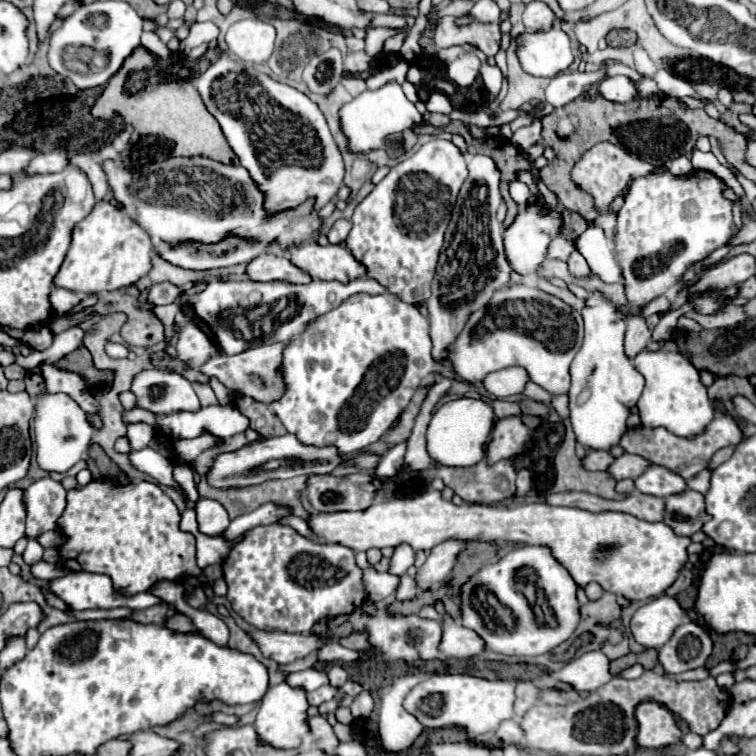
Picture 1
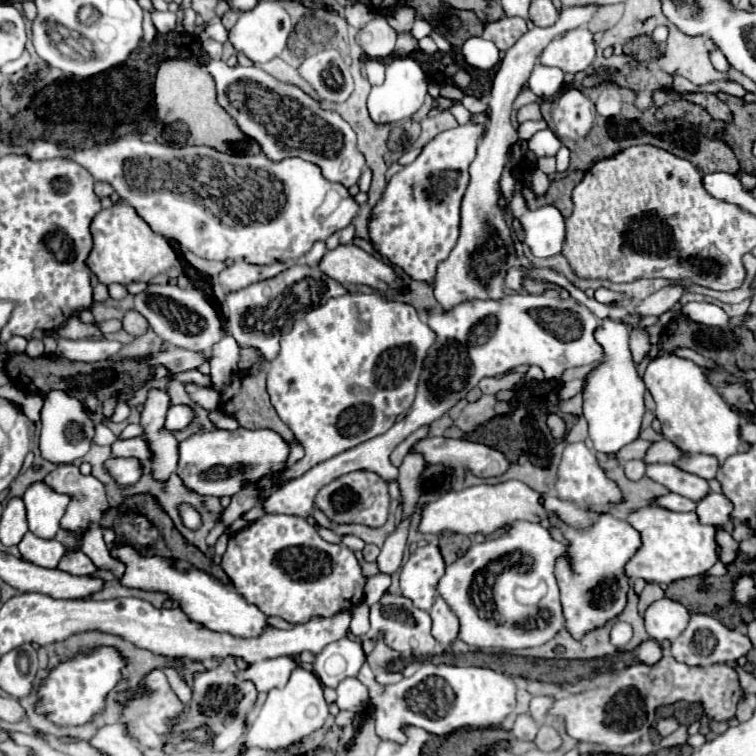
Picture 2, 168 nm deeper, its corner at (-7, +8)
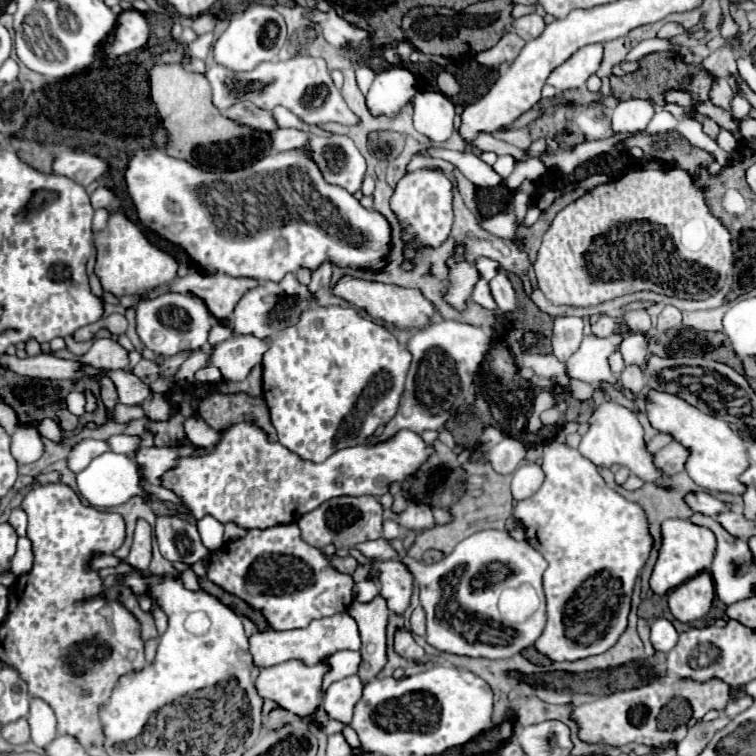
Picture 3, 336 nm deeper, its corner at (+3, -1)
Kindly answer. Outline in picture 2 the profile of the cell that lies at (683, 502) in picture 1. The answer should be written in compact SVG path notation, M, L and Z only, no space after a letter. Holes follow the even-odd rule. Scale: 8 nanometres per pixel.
M711 494L697 502L697 516L699 520L703 520L703 524L713 524L721 528L731 522L731 512L733 504L725 494Z

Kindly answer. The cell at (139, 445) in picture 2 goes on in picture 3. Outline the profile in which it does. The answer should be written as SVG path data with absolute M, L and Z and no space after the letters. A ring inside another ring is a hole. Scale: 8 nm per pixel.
M91 439L81 441L69 453L69 469L79 473L89 465L89 461L93 461L93 457L99 457L101 453L107 453L107 451L109 451L107 441L91 441Z

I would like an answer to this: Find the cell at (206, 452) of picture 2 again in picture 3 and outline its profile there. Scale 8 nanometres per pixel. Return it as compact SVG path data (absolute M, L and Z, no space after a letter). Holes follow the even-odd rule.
M177 445L177 447L141 447L135 461L139 465L139 473L151 483L161 487L161 477L177 465L179 457L203 457L209 453L209 447L197 445Z

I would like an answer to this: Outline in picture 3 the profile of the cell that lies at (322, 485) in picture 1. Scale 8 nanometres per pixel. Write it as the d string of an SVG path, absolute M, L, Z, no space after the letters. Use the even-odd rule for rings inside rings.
M333 497L333 501L323 501L317 509L305 513L305 517L299 517L297 525L301 529L301 537L321 549L323 545L347 545L347 543L363 543L369 539L379 539L383 533L383 507L379 517L379 501L375 497Z

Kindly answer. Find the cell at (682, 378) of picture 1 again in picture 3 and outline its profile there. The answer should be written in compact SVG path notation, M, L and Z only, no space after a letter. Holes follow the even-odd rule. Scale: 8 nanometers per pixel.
M657 389L645 391L645 411L651 425L659 433L669 433L669 437L689 449L689 461L685 461L685 469L699 487L733 495L741 495L745 491L745 485L741 485L737 477L749 467L749 457L743 439L729 427L729 423L709 417L687 401L681 401L681 397L661 393Z

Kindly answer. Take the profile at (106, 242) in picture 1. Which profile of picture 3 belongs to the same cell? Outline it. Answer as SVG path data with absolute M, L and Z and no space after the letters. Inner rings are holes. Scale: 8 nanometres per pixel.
M111 213L105 229L95 231L95 249L97 249L97 261L95 261L95 275L99 277L105 291L113 293L115 297L133 295L139 291L149 291L155 287L161 287L163 283L171 283L177 273L177 261L157 249L149 243L149 239L143 235L143 231L129 221L123 213Z

